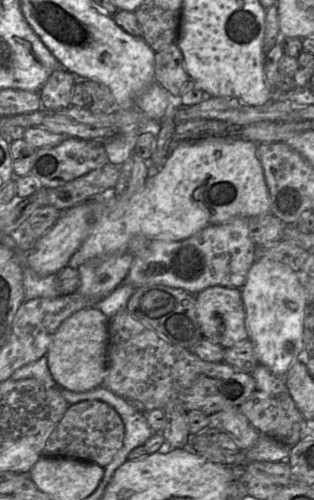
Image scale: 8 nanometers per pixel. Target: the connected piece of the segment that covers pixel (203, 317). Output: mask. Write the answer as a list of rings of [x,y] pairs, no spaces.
[[[205,288],[196,294],[196,314],[203,337],[224,349],[249,339],[241,288]]]

